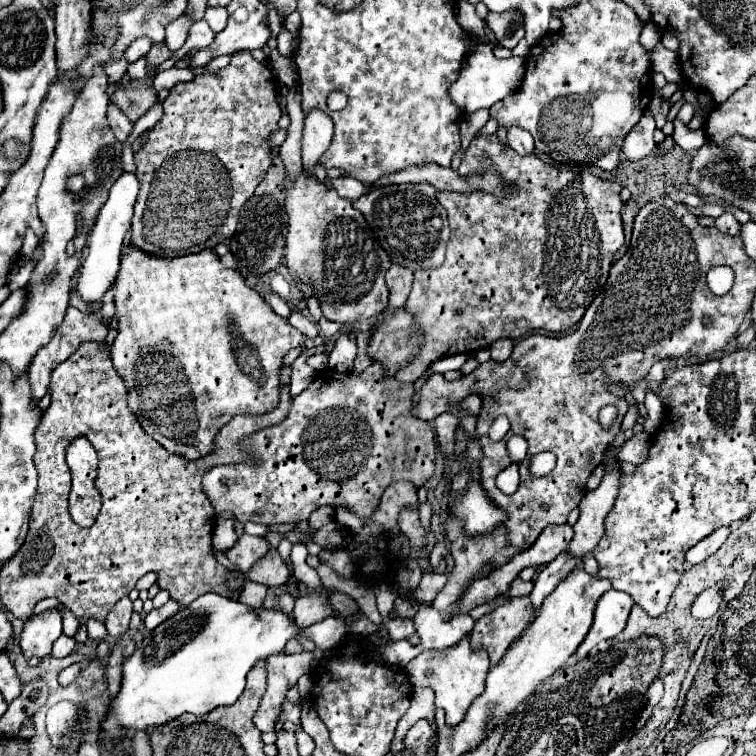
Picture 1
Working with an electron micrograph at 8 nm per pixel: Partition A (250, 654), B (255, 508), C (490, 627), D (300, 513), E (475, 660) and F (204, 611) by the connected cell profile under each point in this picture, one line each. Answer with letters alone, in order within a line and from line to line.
A F
B D
C
E

